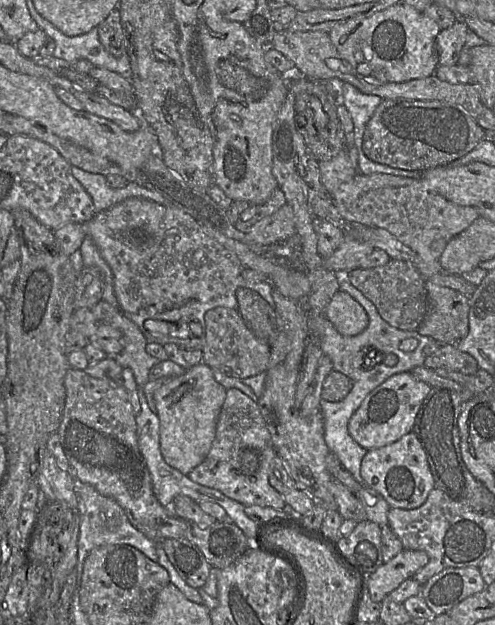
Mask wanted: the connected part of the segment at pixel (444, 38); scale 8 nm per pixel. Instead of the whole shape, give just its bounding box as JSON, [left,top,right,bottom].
[437,20,469,66]

